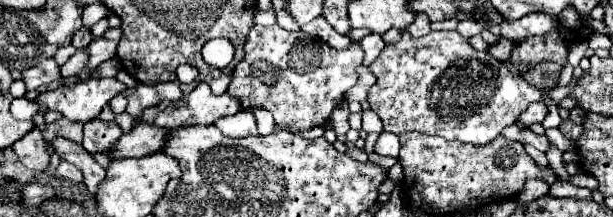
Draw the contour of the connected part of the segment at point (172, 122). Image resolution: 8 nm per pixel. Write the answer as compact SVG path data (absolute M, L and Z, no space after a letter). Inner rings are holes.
M199 83L177 105L173 101L157 103L143 111L143 123L173 129L181 125L213 125L219 117L235 115L241 109L239 101L223 95L213 95L207 83Z

